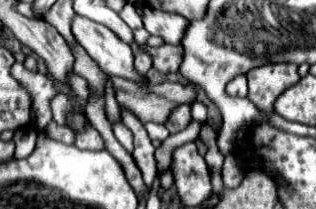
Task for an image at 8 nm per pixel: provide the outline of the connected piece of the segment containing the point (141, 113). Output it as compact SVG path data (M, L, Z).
M111 76L115 98L121 108L133 112L143 124L159 122L163 124L177 104L191 104L195 100L193 86L163 82L151 86L131 84L129 80Z

